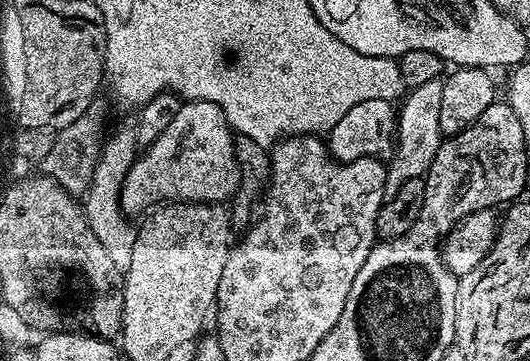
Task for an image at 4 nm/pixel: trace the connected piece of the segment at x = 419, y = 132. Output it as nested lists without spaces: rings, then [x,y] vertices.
[[[442,80],[424,82],[424,86],[416,86],[405,93],[396,112],[396,143],[388,160],[386,169],[386,194],[391,196],[408,182],[408,178],[423,178],[432,166],[432,158],[436,158],[436,150],[440,150],[443,134],[440,130],[440,97]]]

